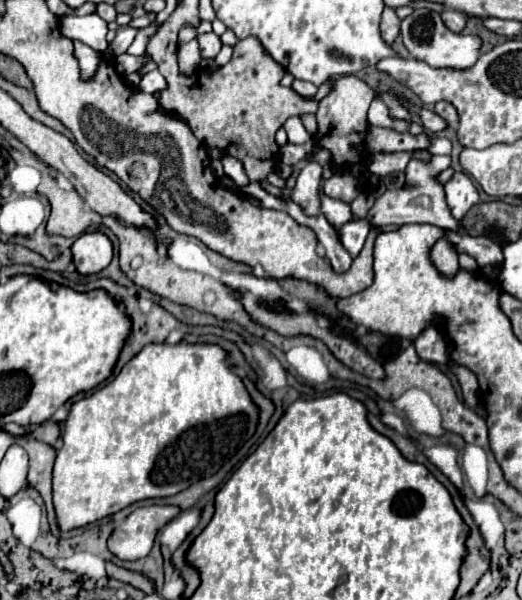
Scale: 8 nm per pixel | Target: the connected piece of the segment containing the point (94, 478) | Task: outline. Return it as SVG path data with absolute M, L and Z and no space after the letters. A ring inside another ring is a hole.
M186 343L146 345L124 365L116 379L96 389L92 395L74 401L66 421L60 423L62 447L56 451L52 471L52 499L58 529L64 533L86 527L136 501L170 497L184 491L198 479L218 471L212 469L212 463L224 465L252 437L256 423L258 409L250 401L240 377L230 371L220 347Z

